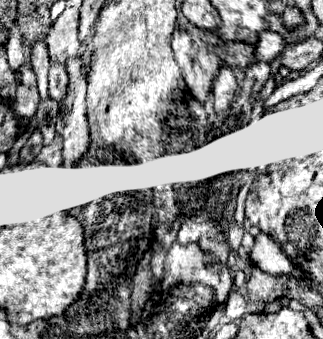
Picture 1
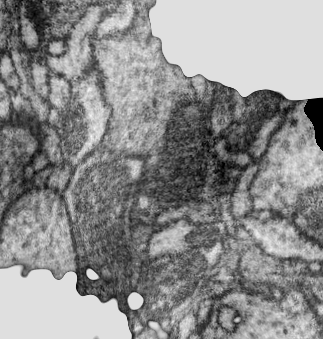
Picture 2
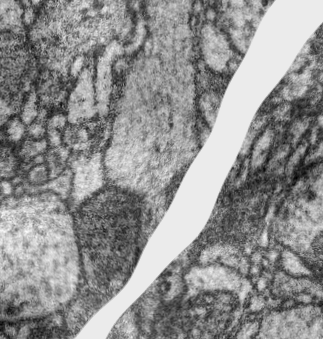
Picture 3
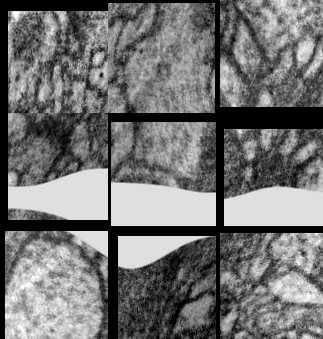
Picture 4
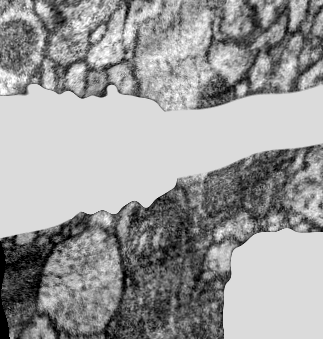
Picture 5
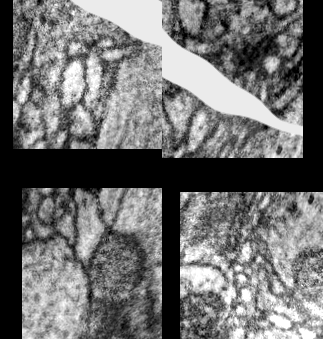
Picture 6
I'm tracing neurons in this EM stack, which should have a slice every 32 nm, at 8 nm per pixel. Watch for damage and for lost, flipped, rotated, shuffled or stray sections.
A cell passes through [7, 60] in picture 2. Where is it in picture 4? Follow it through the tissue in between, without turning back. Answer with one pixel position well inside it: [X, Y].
[44, 90]

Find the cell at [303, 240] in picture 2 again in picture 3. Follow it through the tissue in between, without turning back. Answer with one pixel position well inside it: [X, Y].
[296, 266]

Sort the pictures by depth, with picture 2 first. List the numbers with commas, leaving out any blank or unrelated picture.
2, 4, 5, 1, 3, 6

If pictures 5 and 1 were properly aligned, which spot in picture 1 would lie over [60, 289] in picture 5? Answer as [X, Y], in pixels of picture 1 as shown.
[11, 275]

